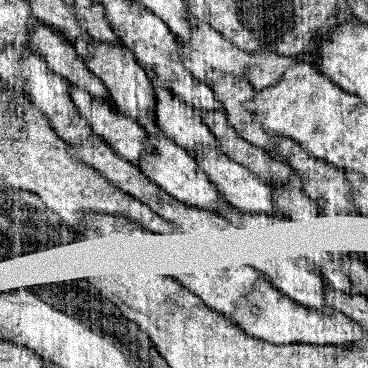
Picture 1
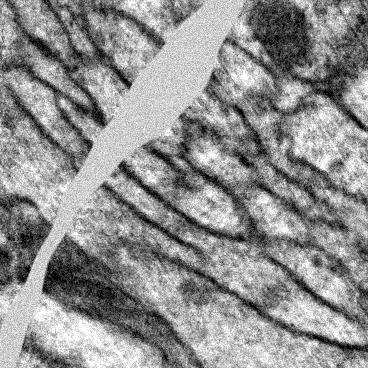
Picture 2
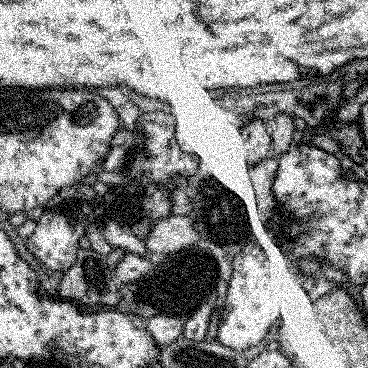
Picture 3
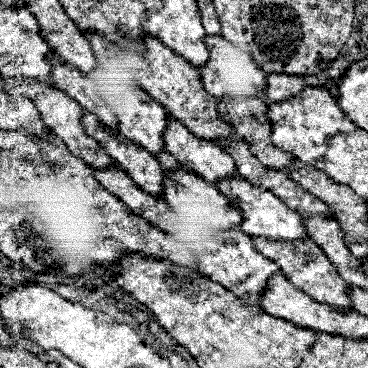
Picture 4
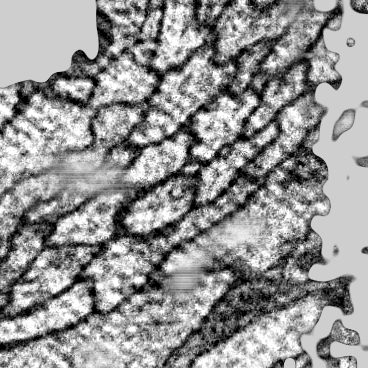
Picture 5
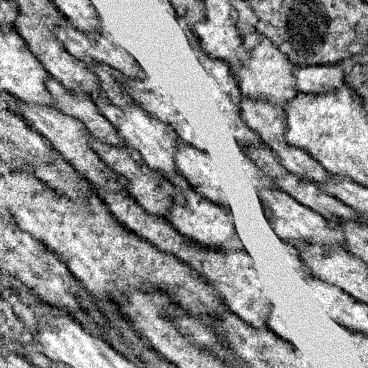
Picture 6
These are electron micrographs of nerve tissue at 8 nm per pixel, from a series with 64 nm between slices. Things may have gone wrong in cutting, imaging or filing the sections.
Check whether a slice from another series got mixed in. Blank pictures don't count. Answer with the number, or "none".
3

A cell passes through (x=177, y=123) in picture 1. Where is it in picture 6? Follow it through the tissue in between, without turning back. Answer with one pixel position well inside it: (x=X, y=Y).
(x=207, y=175)

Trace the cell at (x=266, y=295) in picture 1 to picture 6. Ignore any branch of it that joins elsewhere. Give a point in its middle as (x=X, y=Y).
(x=328, y=303)

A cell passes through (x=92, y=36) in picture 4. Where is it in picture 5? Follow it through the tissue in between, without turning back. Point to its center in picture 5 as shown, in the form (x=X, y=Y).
(x=248, y=62)

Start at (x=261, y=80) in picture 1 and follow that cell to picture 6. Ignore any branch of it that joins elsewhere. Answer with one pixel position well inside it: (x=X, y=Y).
(x=312, y=80)

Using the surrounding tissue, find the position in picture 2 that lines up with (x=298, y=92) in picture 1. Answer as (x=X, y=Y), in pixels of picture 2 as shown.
(x=316, y=121)

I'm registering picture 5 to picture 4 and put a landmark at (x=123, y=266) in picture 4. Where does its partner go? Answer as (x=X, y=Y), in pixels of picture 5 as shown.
(x=244, y=266)

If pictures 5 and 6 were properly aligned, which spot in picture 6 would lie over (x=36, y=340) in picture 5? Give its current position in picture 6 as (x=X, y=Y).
(x=350, y=328)

